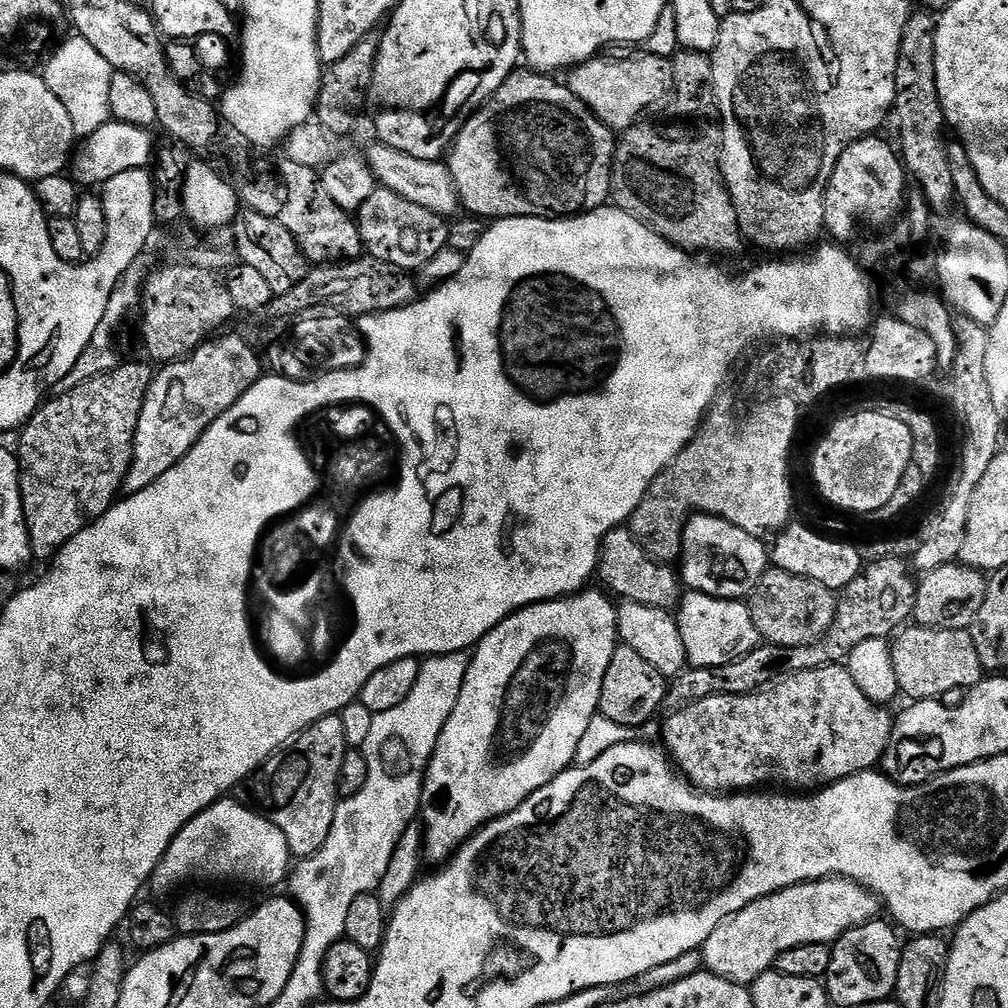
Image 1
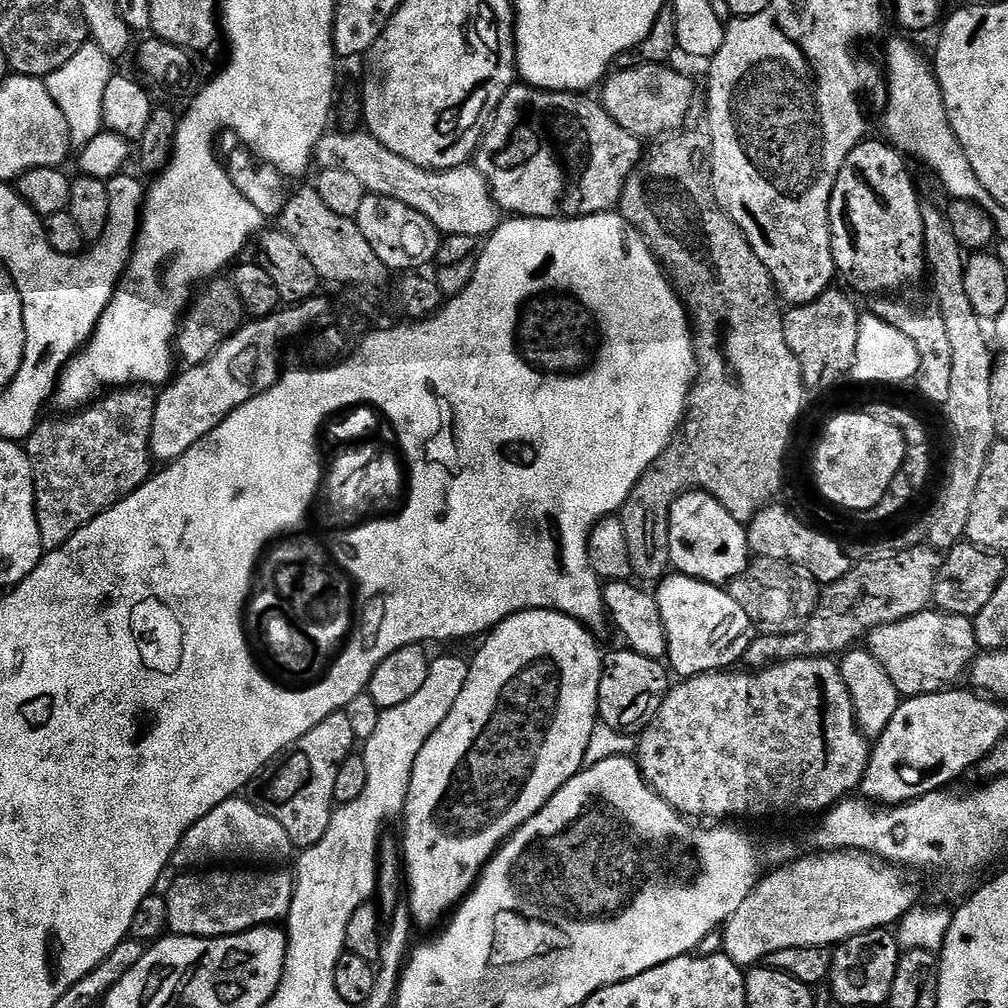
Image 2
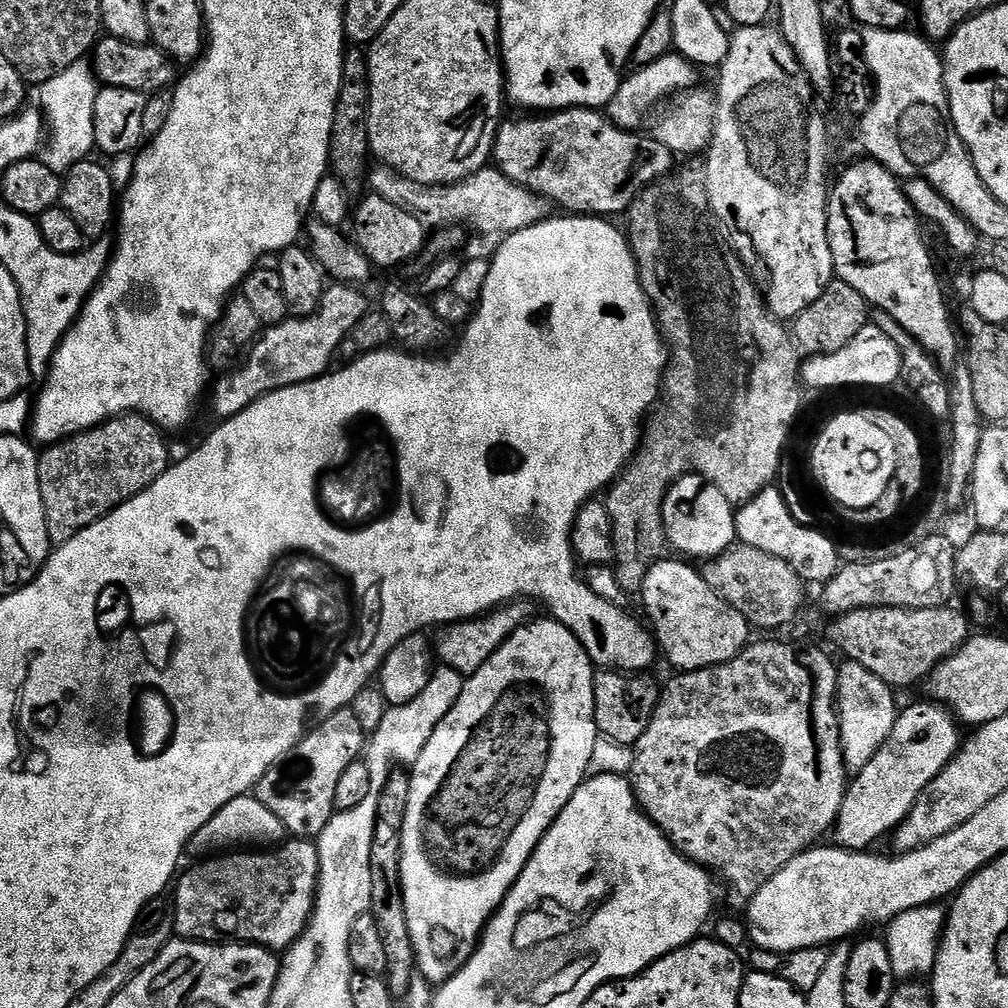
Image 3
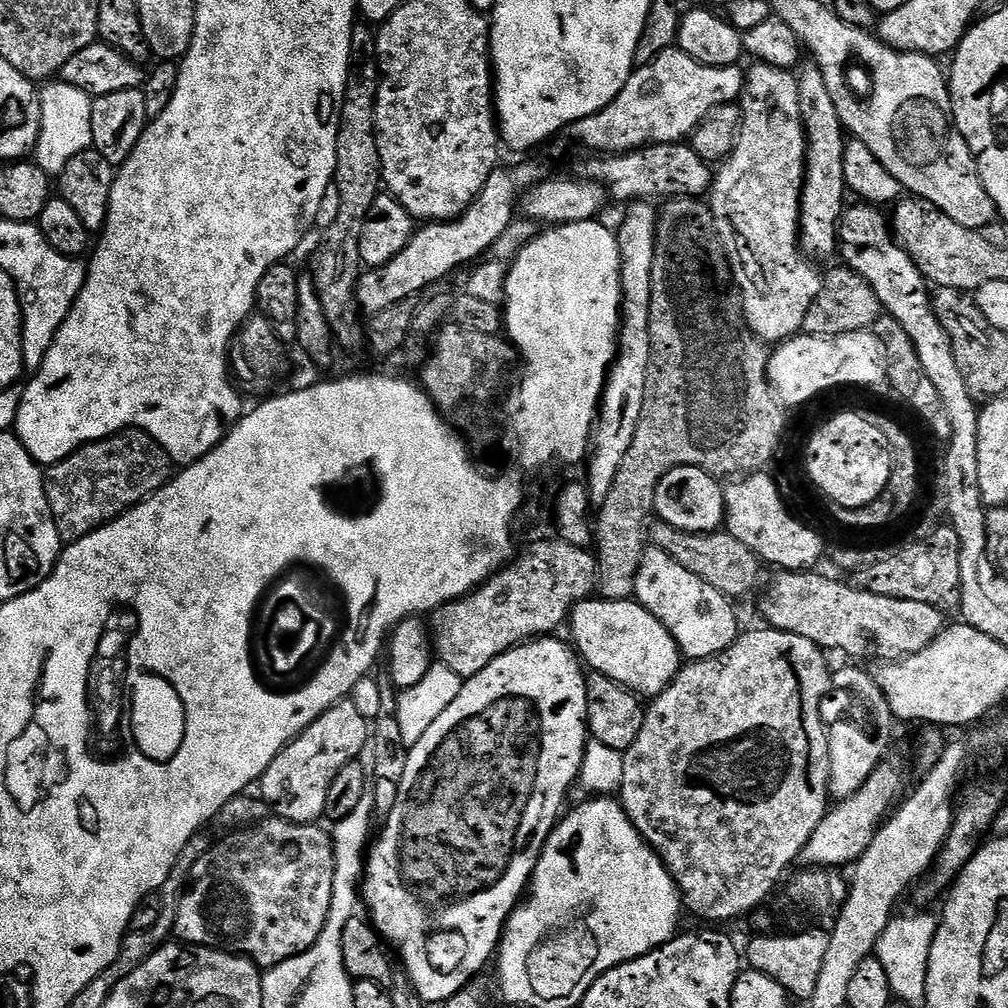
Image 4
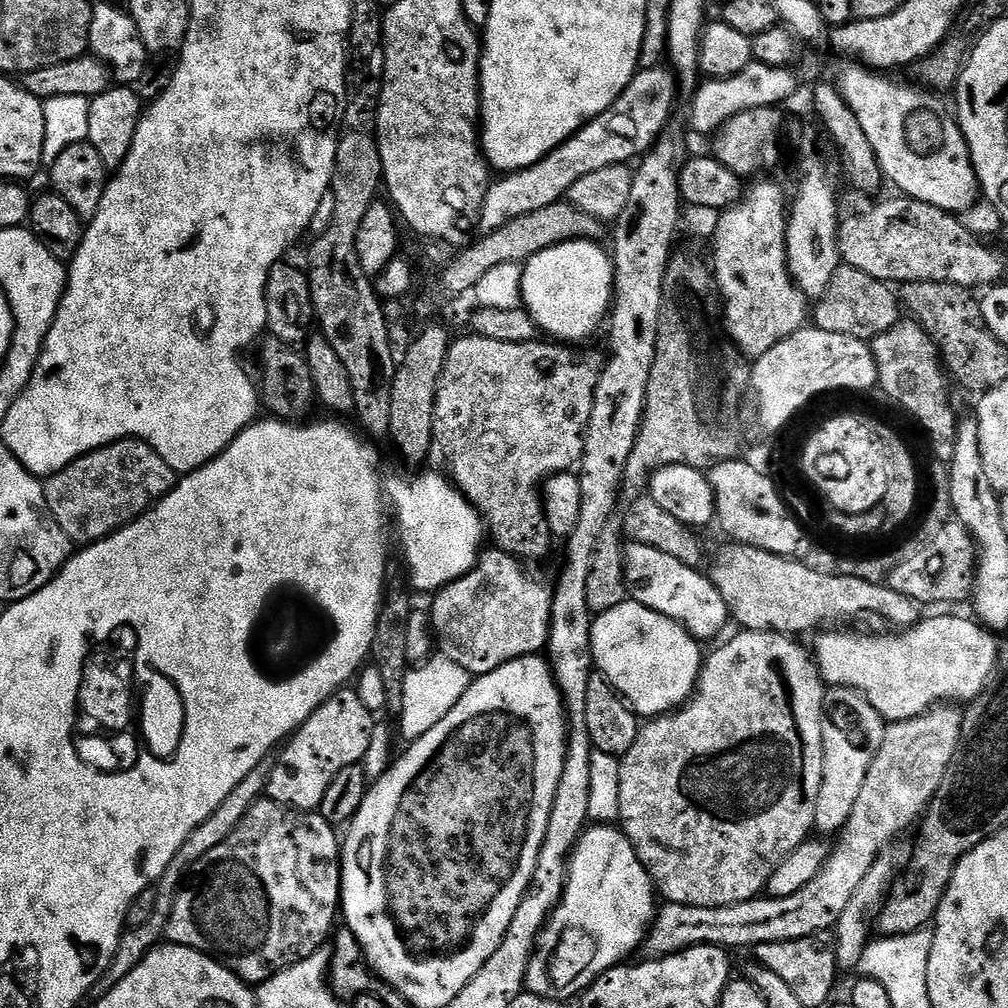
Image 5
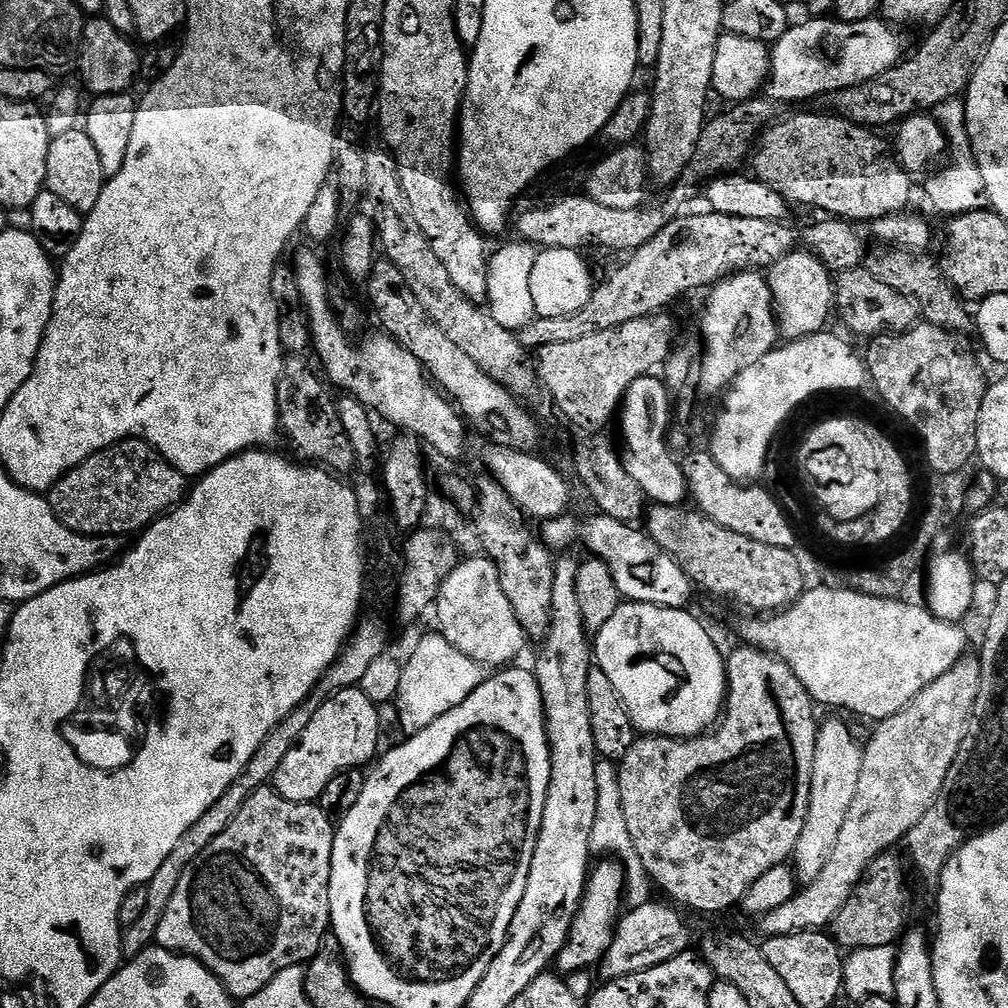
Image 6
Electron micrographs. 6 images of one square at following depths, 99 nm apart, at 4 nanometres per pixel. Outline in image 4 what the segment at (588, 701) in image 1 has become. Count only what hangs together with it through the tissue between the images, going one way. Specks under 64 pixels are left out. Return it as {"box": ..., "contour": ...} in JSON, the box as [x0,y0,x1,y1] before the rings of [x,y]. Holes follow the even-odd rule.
{"box":[362,638,590,1006],"contour":[[[537,638],[537,639],[534,639],[534,640],[529,640],[529,641],[528,641],[528,643],[527,643],[527,644],[519,644],[519,645],[518,645],[518,647],[517,647],[517,648],[512,648],[512,649],[510,649],[510,651],[509,651],[509,652],[507,652],[507,653],[506,653],[506,654],[502,654],[502,655],[501,655],[501,656],[499,656],[499,657],[498,657],[498,658],[494,658],[494,662],[490,662],[490,666],[486,666],[486,670],[482,670],[482,671],[481,671],[481,672],[479,672],[479,673],[478,673],[478,674],[474,674],[474,675],[473,675],[473,676],[470,676],[470,677],[467,677],[467,679],[465,679],[465,680],[464,680],[464,685],[463,685],[463,686],[462,686],[462,690],[461,690],[461,691],[460,691],[460,693],[459,693],[459,694],[458,694],[458,698],[454,698],[454,702],[450,702],[450,706],[446,706],[446,710],[442,710],[442,714],[438,714],[438,718],[434,718],[434,722],[430,722],[430,730],[426,730],[426,734],[422,734],[422,738],[418,738],[418,739],[417,739],[417,740],[415,740],[415,742],[414,742],[414,743],[413,743],[413,744],[412,744],[412,745],[411,745],[411,747],[409,747],[409,749],[408,749],[408,761],[407,761],[407,762],[406,762],[406,774],[402,774],[402,786],[398,786],[398,800],[397,800],[397,801],[396,801],[396,802],[394,802],[394,810],[390,810],[390,814],[389,814],[389,815],[388,815],[388,817],[387,817],[387,818],[386,818],[386,819],[385,819],[385,820],[384,820],[384,821],[383,821],[383,824],[384,824],[384,829],[382,829],[382,830],[381,830],[381,832],[380,832],[380,837],[378,837],[378,838],[377,838],[377,840],[376,840],[376,837],[375,837],[375,840],[374,840],[374,843],[373,843],[373,844],[372,844],[372,845],[371,845],[371,847],[369,847],[369,848],[368,848],[368,849],[367,849],[367,852],[366,852],[366,863],[365,863],[365,865],[364,865],[364,875],[363,875],[363,877],[362,877],[362,900],[363,900],[363,903],[364,903],[364,900],[365,900],[365,902],[366,902],[366,903],[368,903],[368,912],[369,912],[369,913],[368,913],[368,912],[367,912],[367,915],[368,915],[368,916],[369,916],[369,917],[370,917],[370,921],[371,921],[371,924],[372,924],[372,926],[373,926],[373,928],[375,928],[375,929],[376,929],[376,931],[377,931],[377,932],[378,932],[378,933],[379,933],[379,934],[380,934],[380,936],[381,936],[381,937],[383,937],[383,939],[384,939],[384,940],[385,940],[385,941],[387,941],[387,943],[388,943],[388,944],[389,944],[389,945],[391,945],[391,947],[392,947],[392,948],[393,948],[393,949],[394,949],[394,952],[395,952],[395,948],[394,948],[394,947],[396,947],[396,952],[397,952],[397,953],[396,953],[396,952],[395,952],[395,955],[396,955],[396,956],[397,956],[397,957],[398,957],[398,960],[399,960],[399,956],[398,956],[398,955],[400,955],[400,960],[401,960],[401,962],[402,962],[402,963],[404,963],[404,967],[402,967],[402,972],[403,972],[403,974],[405,974],[405,975],[406,975],[406,976],[408,976],[408,978],[409,978],[409,981],[410,981],[410,982],[412,982],[412,983],[413,983],[413,986],[414,986],[414,987],[416,987],[416,990],[417,990],[417,993],[418,993],[418,994],[419,994],[419,995],[420,995],[420,996],[421,996],[421,998],[422,998],[422,1000],[423,1000],[423,1001],[424,1001],[424,1003],[425,1003],[425,1005],[428,1005],[428,1006],[432,1006],[432,1004],[437,1004],[437,1006],[440,1006],[440,1005],[443,1005],[443,1004],[444,1004],[444,1002],[445,1002],[445,1001],[448,1001],[448,1000],[450,1000],[450,999],[452,999],[452,998],[454,998],[454,996],[455,996],[455,995],[457,995],[457,994],[458,994],[458,993],[460,993],[460,992],[461,992],[461,991],[463,991],[463,990],[464,990],[464,989],[465,989],[465,988],[467,988],[467,986],[469,986],[469,985],[470,985],[470,984],[472,984],[472,983],[473,983],[473,980],[474,980],[474,978],[476,978],[476,977],[479,977],[479,976],[476,976],[476,975],[478,975],[478,974],[479,974],[479,972],[480,972],[480,971],[482,971],[482,970],[483,970],[483,968],[484,968],[484,967],[486,967],[486,966],[487,966],[487,964],[488,964],[488,959],[490,959],[490,958],[491,958],[491,956],[492,956],[492,959],[493,959],[493,957],[495,957],[495,956],[496,956],[496,955],[497,955],[497,952],[498,952],[498,949],[499,949],[499,947],[500,947],[500,937],[501,937],[501,936],[503,936],[503,934],[504,934],[504,926],[505,926],[505,924],[507,924],[507,922],[508,922],[508,918],[509,918],[509,916],[511,916],[511,914],[512,914],[512,911],[514,911],[514,909],[516,909],[516,905],[517,905],[517,904],[519,904],[519,903],[521,903],[521,900],[522,900],[522,897],[523,897],[523,896],[524,896],[524,895],[525,895],[525,892],[526,892],[526,889],[527,889],[527,888],[528,888],[528,887],[529,887],[529,884],[530,884],[530,881],[531,881],[531,879],[532,879],[532,872],[533,872],[533,870],[535,870],[535,868],[536,868],[536,863],[537,863],[537,862],[538,862],[538,858],[539,858],[539,857],[540,857],[540,852],[541,852],[541,850],[543,850],[543,849],[544,849],[544,844],[545,844],[545,843],[546,843],[546,841],[547,841],[547,840],[548,840],[548,835],[549,835],[549,834],[551,834],[551,833],[552,833],[552,830],[553,830],[553,828],[555,828],[555,827],[556,827],[556,825],[557,825],[557,823],[558,823],[558,821],[559,821],[559,820],[560,820],[560,819],[561,819],[561,816],[562,816],[562,811],[561,811],[561,812],[560,812],[560,807],[562,807],[562,806],[563,806],[563,804],[564,804],[564,799],[566,799],[566,798],[567,798],[567,796],[568,796],[568,791],[570,791],[570,790],[571,790],[571,788],[572,788],[572,784],[573,784],[573,788],[574,788],[574,785],[575,785],[575,784],[576,784],[576,783],[577,783],[577,780],[578,780],[578,777],[579,777],[579,774],[580,774],[580,767],[581,767],[581,766],[582,766],[582,762],[583,762],[583,761],[584,761],[584,751],[585,751],[585,750],[586,750],[586,746],[587,746],[587,745],[588,745],[588,742],[589,742],[589,739],[590,739],[590,733],[589,733],[589,731],[588,731],[588,695],[587,695],[587,694],[586,694],[586,682],[587,682],[587,681],[588,681],[588,678],[587,678],[587,675],[586,675],[586,668],[585,668],[585,665],[584,665],[584,664],[583,664],[583,663],[581,663],[581,661],[580,661],[580,660],[579,660],[579,659],[578,659],[578,656],[577,656],[577,653],[576,653],[576,652],[575,652],[575,651],[573,651],[573,649],[572,649],[572,648],[571,648],[571,647],[569,647],[569,645],[568,645],[568,644],[567,644],[567,643],[565,643],[565,644],[566,644],[566,645],[564,645],[564,644],[563,644],[563,642],[562,642],[562,641],[560,641],[560,640],[556,640],[556,639],[560,639],[560,638]]]}

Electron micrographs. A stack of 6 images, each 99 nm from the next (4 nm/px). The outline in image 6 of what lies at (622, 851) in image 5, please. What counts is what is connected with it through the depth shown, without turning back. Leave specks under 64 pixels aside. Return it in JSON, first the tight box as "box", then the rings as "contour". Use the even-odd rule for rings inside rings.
{"box":[554,858,626,974],"contour":[[[611,858],[605,859],[603,862],[597,864],[600,865],[598,865],[597,868],[595,865],[595,867],[591,869],[588,877],[588,887],[584,889],[584,901],[580,904],[580,909],[576,912],[568,940],[554,961],[555,967],[560,967],[561,970],[559,969],[559,971],[564,974],[595,969],[600,961],[604,959],[606,950],[612,941],[612,934],[615,932],[616,925],[622,916],[622,905],[626,900],[624,895],[624,870],[617,861]]]}

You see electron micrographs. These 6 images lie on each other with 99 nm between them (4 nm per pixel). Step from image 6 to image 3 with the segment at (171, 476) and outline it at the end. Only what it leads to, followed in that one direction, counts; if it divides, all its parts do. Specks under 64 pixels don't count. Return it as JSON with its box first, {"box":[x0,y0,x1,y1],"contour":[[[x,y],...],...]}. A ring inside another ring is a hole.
{"box":[38,412,170,546],"contour":[[[126,412],[123,416],[107,420],[98,428],[69,436],[59,444],[47,445],[39,453],[38,482],[42,490],[42,506],[46,510],[49,545],[59,546],[70,542],[74,534],[86,530],[86,526],[98,522],[118,505],[133,500],[147,490],[170,466],[168,444],[164,441],[164,436],[162,429],[147,416],[142,416],[139,412]]]}

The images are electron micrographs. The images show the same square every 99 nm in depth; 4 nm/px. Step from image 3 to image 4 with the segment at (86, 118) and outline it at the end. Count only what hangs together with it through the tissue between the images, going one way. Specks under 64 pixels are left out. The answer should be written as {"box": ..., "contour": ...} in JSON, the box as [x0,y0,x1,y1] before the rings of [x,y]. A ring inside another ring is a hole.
{"box":[32,80,93,178],"contour":[[[61,80],[47,83],[44,87],[39,91],[42,126],[39,128],[38,142],[32,156],[34,163],[44,173],[50,178],[56,178],[70,158],[92,148],[93,131],[90,125],[90,114],[93,99],[84,91]]]}

